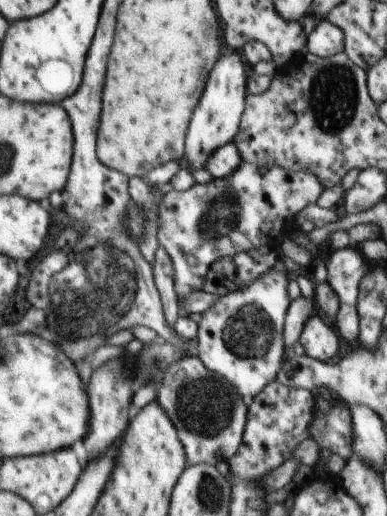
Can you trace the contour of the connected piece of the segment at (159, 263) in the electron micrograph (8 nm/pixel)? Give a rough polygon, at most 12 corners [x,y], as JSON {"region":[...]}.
{"region":[[159,247],[152,262],[167,324],[180,317],[174,285],[175,269],[168,252]]}

